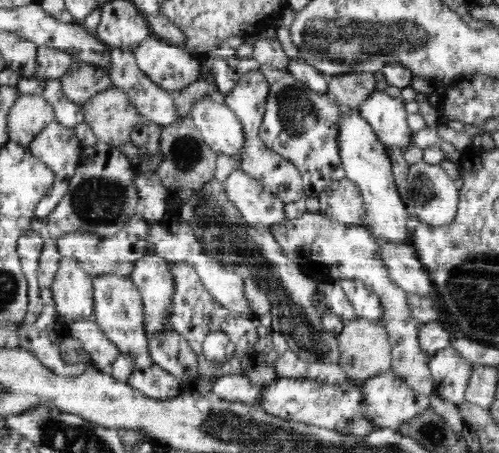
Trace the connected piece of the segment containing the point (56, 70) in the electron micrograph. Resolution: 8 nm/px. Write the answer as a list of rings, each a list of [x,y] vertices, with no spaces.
[[[46,45],[38,46],[36,53],[35,77],[39,79],[61,79],[76,61],[63,51],[59,51]]]

